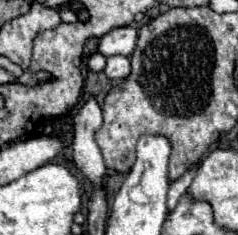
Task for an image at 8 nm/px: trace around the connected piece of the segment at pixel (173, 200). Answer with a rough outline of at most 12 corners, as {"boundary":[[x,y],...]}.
{"boundary":[[197,166],[189,168],[181,178],[171,182],[167,206],[177,206],[189,188]]}

